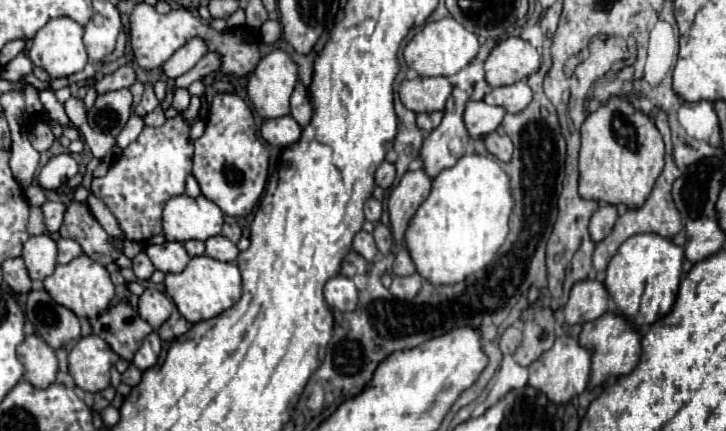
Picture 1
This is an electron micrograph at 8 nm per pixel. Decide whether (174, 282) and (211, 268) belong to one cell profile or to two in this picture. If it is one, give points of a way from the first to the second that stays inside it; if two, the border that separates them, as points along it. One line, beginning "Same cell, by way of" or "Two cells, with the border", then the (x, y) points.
Same cell, by way of (197, 270)

